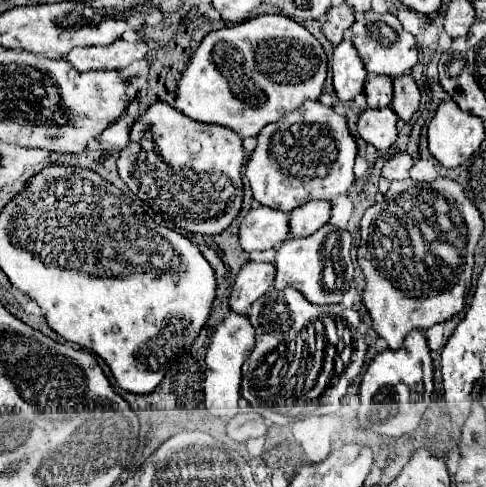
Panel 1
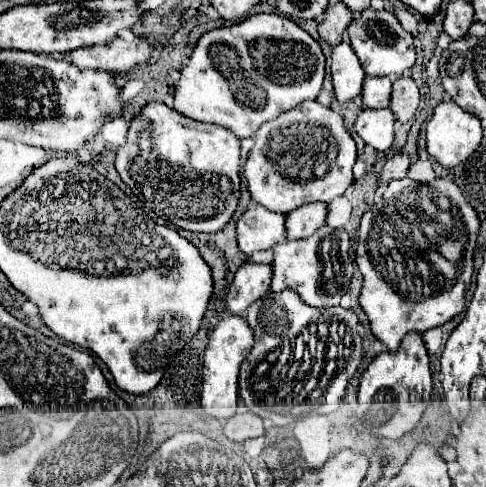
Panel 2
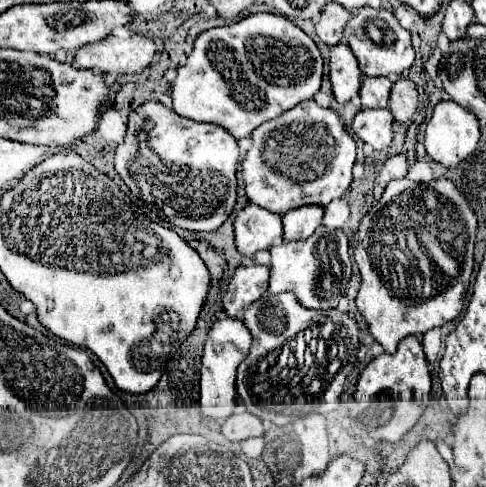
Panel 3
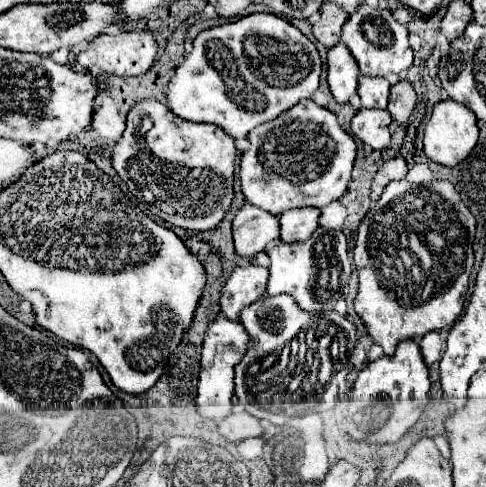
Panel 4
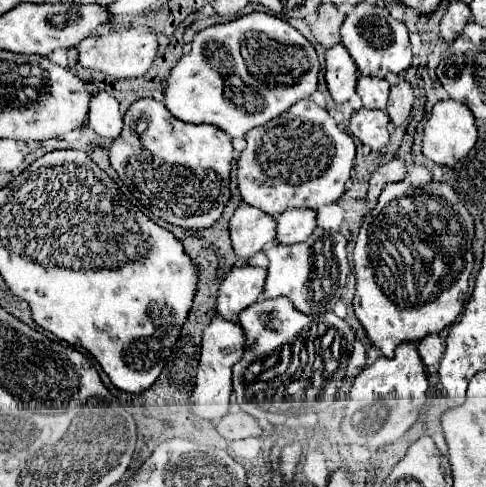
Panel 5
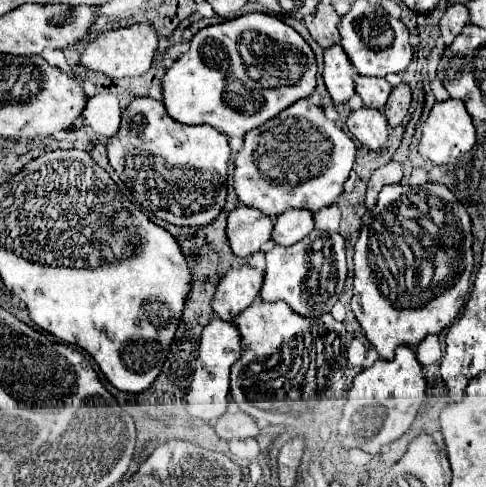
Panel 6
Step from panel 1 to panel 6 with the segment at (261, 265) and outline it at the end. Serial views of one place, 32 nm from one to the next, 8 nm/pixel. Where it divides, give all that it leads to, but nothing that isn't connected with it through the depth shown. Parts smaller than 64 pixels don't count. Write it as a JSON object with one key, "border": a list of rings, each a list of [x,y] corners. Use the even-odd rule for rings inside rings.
{"border":[[[240,266],[226,272],[220,280],[212,310],[226,322],[232,322],[244,308],[248,308],[260,294],[264,270],[252,266]]]}

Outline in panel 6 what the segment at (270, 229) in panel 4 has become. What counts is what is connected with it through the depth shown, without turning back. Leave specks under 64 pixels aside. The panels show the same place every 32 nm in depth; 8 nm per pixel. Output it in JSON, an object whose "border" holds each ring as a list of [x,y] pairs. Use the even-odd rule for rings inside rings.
{"border":[[[238,204],[228,216],[228,240],[232,252],[240,258],[248,258],[260,250],[260,246],[272,240],[272,218],[264,216],[256,208],[248,208],[246,204]]]}

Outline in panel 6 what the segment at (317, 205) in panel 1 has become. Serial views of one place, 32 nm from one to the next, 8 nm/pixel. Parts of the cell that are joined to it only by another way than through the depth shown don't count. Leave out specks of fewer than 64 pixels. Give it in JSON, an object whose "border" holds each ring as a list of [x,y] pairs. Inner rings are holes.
{"border":[[[288,210],[276,218],[272,240],[280,246],[292,246],[314,230],[314,214],[304,210]]]}

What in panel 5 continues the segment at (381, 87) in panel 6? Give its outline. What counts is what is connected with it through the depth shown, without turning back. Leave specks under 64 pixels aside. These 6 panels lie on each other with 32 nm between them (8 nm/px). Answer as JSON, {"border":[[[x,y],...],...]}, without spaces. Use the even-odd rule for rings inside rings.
{"border":[[[358,76],[356,92],[362,98],[362,106],[364,108],[386,108],[390,84],[384,78]]]}

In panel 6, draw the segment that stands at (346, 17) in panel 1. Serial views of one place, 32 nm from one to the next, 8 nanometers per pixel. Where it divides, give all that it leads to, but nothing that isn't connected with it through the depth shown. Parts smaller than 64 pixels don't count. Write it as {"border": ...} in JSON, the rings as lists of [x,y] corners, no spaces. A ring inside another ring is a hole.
{"border":[[[318,4],[316,8],[316,16],[314,20],[308,24],[308,30],[312,34],[312,38],[322,46],[322,48],[330,48],[332,44],[340,42],[340,34],[338,34],[338,24],[340,24],[342,16],[332,8],[332,4]]]}

